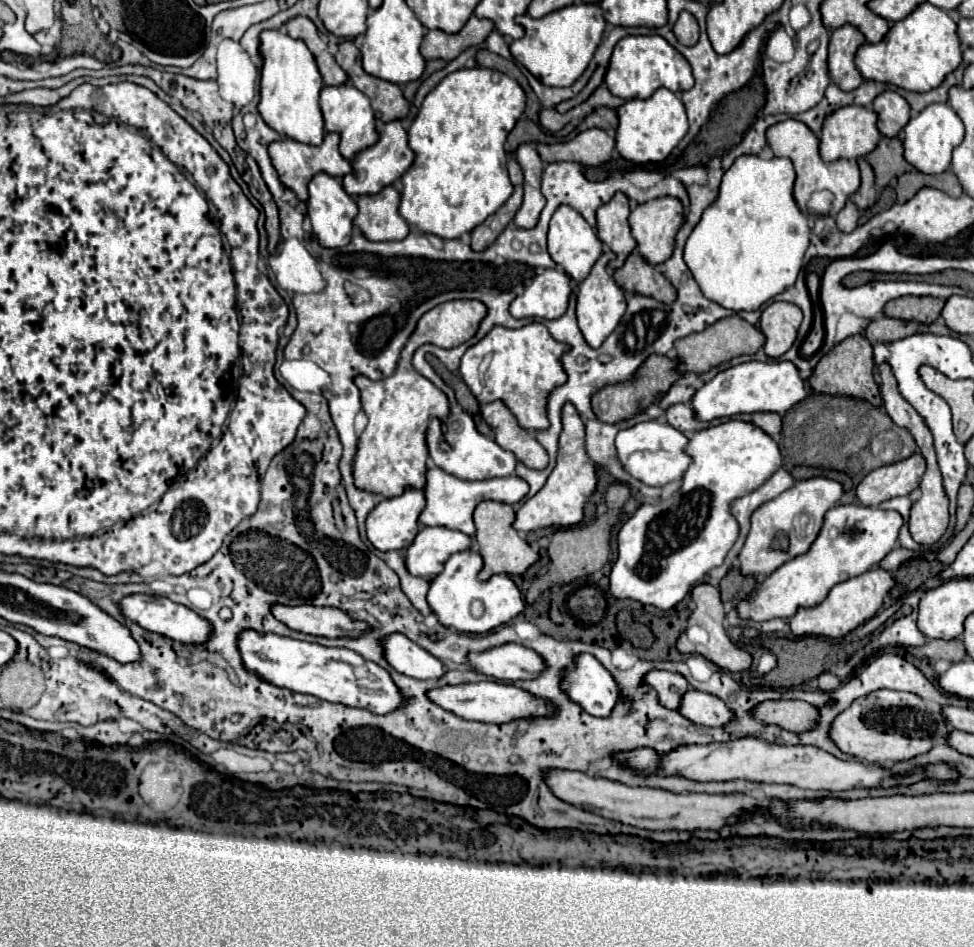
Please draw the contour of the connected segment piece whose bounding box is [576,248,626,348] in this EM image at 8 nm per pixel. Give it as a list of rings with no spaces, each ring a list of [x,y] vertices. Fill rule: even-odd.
[[[606,248],[604,254],[598,258],[598,262],[594,264],[590,276],[580,282],[578,286],[578,306],[576,306],[576,316],[578,316],[578,326],[586,338],[586,342],[592,348],[598,348],[608,336],[610,332],[618,326],[620,318],[626,312],[626,298],[624,298],[624,290],[614,282],[614,278],[608,274],[606,264],[612,260],[612,252]]]

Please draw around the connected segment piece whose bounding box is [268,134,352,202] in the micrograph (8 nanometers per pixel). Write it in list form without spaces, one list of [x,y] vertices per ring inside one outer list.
[[[326,134],[324,136],[324,142],[320,146],[308,146],[308,144],[300,144],[296,140],[278,140],[278,142],[272,142],[270,144],[270,158],[272,158],[272,164],[280,176],[280,182],[294,190],[296,198],[300,202],[306,202],[308,200],[308,182],[312,180],[314,174],[318,172],[326,172],[334,178],[342,178],[346,176],[348,172],[352,172],[352,164],[340,154],[338,150],[338,142],[340,142],[340,136],[338,134]]]

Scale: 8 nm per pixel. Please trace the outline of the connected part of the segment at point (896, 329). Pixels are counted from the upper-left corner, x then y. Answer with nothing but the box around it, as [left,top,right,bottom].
[864,316,954,344]

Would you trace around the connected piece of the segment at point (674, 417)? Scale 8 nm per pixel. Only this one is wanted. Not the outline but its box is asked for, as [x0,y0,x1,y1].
[666,404,702,434]

